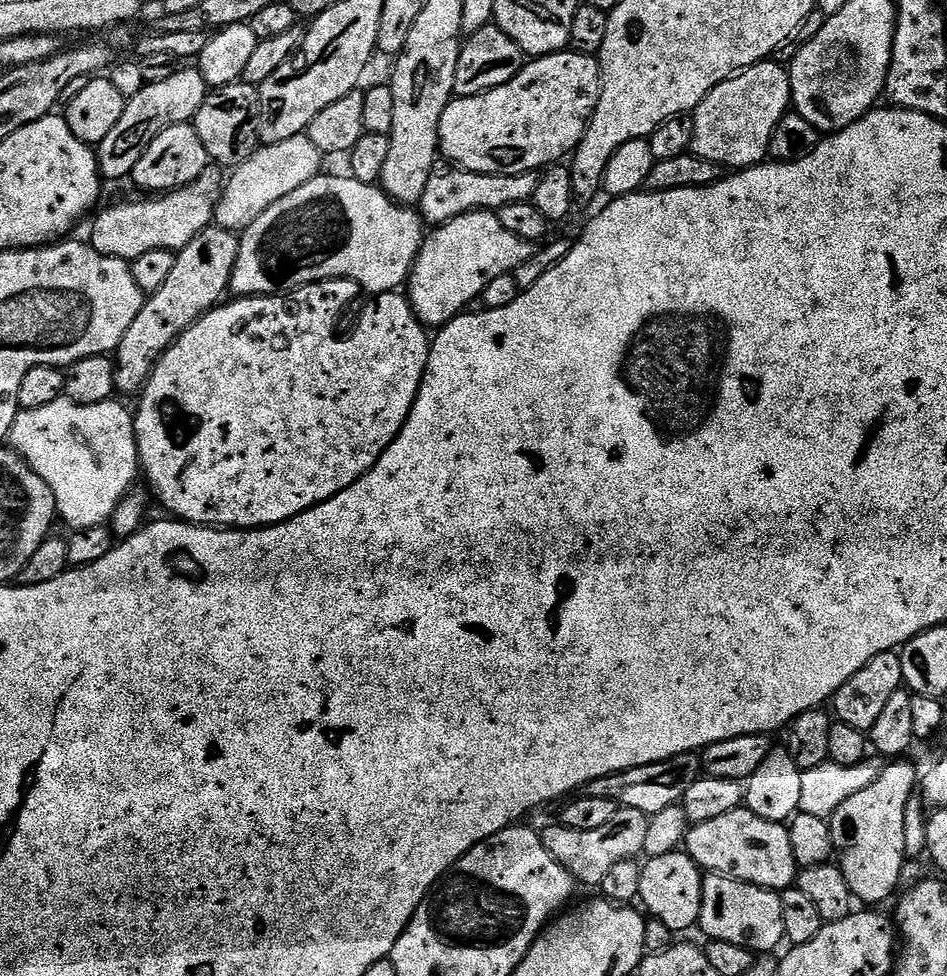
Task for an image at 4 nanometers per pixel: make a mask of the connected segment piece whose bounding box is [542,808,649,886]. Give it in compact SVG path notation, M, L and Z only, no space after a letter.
M617 808L614 818L606 826L595 830L570 830L563 824L553 823L553 828L543 829L542 839L546 850L562 865L573 881L600 886L606 874L623 860L636 860L646 846L648 817L642 810Z

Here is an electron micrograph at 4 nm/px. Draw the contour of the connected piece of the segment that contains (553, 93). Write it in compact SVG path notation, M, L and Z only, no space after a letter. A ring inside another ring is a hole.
M565 50L529 59L506 86L477 96L456 96L442 110L440 151L445 161L478 174L522 174L556 166L582 142L600 97L600 62L596 56Z

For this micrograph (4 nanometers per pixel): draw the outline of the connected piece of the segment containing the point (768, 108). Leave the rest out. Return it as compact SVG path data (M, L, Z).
M775 59L763 60L745 72L736 73L726 82L714 86L691 113L694 122L691 155L714 162L724 170L752 168L755 164L765 163L770 138L778 122L788 115L791 102L788 68L777 64Z

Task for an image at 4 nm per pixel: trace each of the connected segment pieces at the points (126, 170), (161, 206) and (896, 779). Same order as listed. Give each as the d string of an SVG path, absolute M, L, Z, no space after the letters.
M180 66L176 73L163 82L145 84L140 93L126 100L122 118L118 118L118 126L114 126L114 130L110 130L110 134L106 134L98 146L101 177L105 181L131 177L146 146L150 146L150 142L154 142L162 130L195 121L202 102L209 94L208 84L196 66Z
M210 166L192 184L175 192L163 193L159 198L144 198L141 204L128 204L100 216L92 224L90 243L98 254L134 261L150 250L179 250L194 242L202 230L213 227L216 219L216 203L224 190L226 176L219 167Z
M896 758L885 763L880 769L880 776L866 790L858 790L834 810L830 818L832 825L832 846L838 857L838 866L850 886L853 897L857 901L865 900L865 905L880 906L883 900L891 901L897 895L896 887L901 887L904 874L906 857L904 844L908 841L908 823L906 822L906 810L908 801L913 799L914 789L918 784L918 771L912 764L907 764L907 759Z

